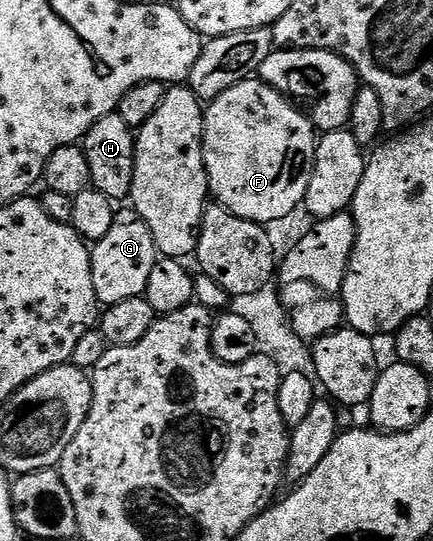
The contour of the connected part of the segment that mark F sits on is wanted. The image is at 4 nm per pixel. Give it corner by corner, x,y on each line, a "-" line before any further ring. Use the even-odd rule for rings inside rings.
252,77
225,89
221,97
206,104
203,117
203,160
207,170
209,191
218,206
227,208
237,217
254,223
272,225
278,219
300,210
313,173
317,131
310,118
303,115
284,97
258,77

